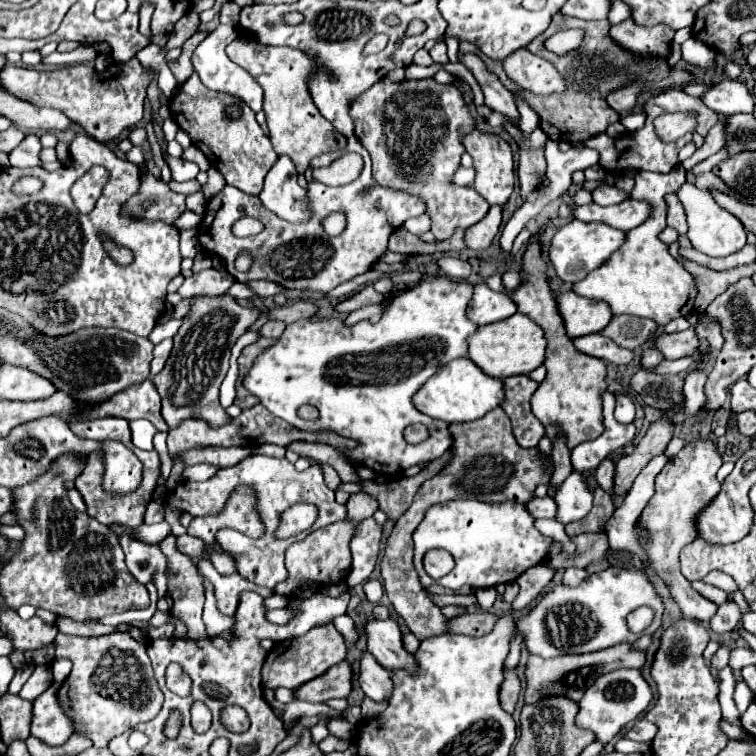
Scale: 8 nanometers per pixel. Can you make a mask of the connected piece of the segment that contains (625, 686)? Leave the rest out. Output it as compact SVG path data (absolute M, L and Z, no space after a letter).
M614 670L612 674L604 674L604 678L598 678L580 700L580 712L576 716L576 722L580 728L592 730L596 734L596 740L610 742L626 724L636 720L652 702L652 688L644 680L640 670Z

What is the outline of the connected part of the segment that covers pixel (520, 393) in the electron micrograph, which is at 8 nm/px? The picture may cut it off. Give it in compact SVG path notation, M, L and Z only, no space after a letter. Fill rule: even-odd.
M524 374L504 378L506 398L502 402L502 408L510 416L516 442L522 448L538 446L540 438L544 436L544 426L540 424L538 418L534 418L530 410L530 398L536 392L536 388L538 384L530 376L524 376Z

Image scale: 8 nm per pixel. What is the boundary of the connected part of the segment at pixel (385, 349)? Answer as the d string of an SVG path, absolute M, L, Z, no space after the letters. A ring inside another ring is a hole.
M426 274L426 276L422 276L422 282L420 282L414 290L408 290L408 292L404 292L402 296L398 296L398 298L394 298L394 300L390 302L390 306L386 308L386 312L384 312L384 316L382 316L382 320L380 320L378 324L358 322L356 326L346 328L346 326L342 324L342 320L338 320L338 318L336 318L336 320L334 320L334 318L328 318L328 320L304 318L304 320L292 322L292 324L286 326L286 330L284 330L284 334L280 336L280 340L278 340L272 348L268 348L262 356L256 358L252 370L250 370L248 376L244 378L244 386L246 386L246 390L250 390L252 394L256 394L256 396L260 398L260 402L262 402L272 414L276 414L278 418L284 418L286 422L292 422L292 426L296 426L296 428L300 428L300 430L306 430L306 432L332 430L332 432L338 432L340 436L358 440L360 446L354 448L354 458L356 458L360 464L372 468L376 474L386 474L386 476L388 476L388 474L398 474L398 472L402 472L402 470L406 470L406 468L410 468L410 466L414 466L414 464L422 464L422 466L424 466L424 464L428 464L428 462L440 458L446 450L452 448L452 434L450 434L450 430L448 430L448 422L428 418L426 414L422 414L420 410L416 410L416 406L412 404L412 396L426 384L426 380L428 380L430 376L436 374L436 370L438 370L440 366L448 364L448 362L454 360L454 358L462 358L462 356L468 354L468 336L472 336L472 334L476 332L476 328L478 328L478 326L476 326L472 320L468 320L468 316L466 316L466 308L468 308L470 300L472 300L473 292L474 286L470 283L452 280L452 278L446 278L446 276L440 276L440 274L438 274L438 276L428 276L428 274ZM304 404L316 406L316 408L320 410L320 418L318 418L318 420L302 420L302 418L298 418L298 408L304 406ZM414 422L420 422L420 424L424 424L424 426L428 428L430 436L428 436L426 444L408 444L408 442L404 440L404 428L406 428L408 424L414 424Z

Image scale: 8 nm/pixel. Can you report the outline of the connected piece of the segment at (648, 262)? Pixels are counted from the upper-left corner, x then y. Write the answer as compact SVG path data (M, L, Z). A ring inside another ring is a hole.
M682 164L674 166L668 174L656 172L638 172L636 186L632 190L632 198L652 202L652 218L638 226L636 230L628 232L628 244L624 244L604 266L592 270L584 280L576 282L572 290L576 294L586 294L586 298L604 300L612 306L614 314L634 314L640 318L650 318L658 322L658 326L666 326L670 320L684 316L684 308L688 302L686 316L694 310L694 300L698 296L696 280L682 262L678 262L670 252L668 246L658 238L660 230L666 228L666 200L664 196L670 192L678 192L680 186L686 182L686 170Z

